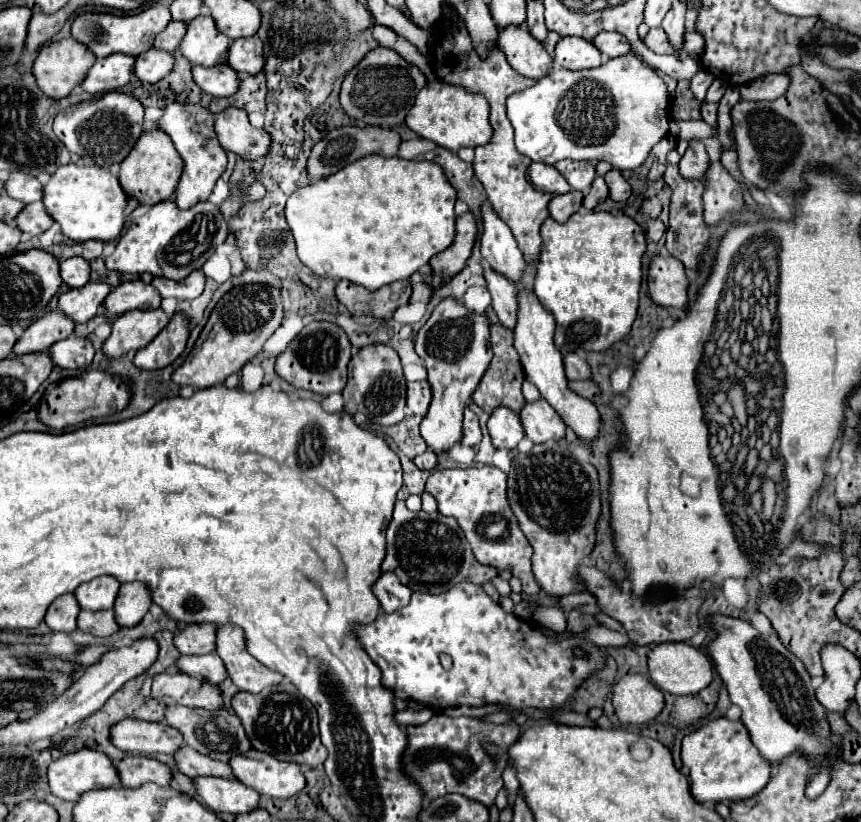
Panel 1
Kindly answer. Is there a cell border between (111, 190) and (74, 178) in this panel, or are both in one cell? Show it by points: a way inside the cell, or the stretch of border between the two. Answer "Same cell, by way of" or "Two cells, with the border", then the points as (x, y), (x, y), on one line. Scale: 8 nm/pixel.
Same cell, by way of (87, 194)

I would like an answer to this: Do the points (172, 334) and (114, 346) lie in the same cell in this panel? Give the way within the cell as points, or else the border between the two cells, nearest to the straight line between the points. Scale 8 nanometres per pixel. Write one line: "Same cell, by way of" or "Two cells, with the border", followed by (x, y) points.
Two cells, with the border (134, 352), (148, 346), (171, 322), (171, 317)

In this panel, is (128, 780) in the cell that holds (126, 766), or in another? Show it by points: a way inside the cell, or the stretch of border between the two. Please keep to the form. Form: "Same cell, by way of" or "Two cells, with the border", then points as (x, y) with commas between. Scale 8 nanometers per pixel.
Same cell, by way of (126, 773)

